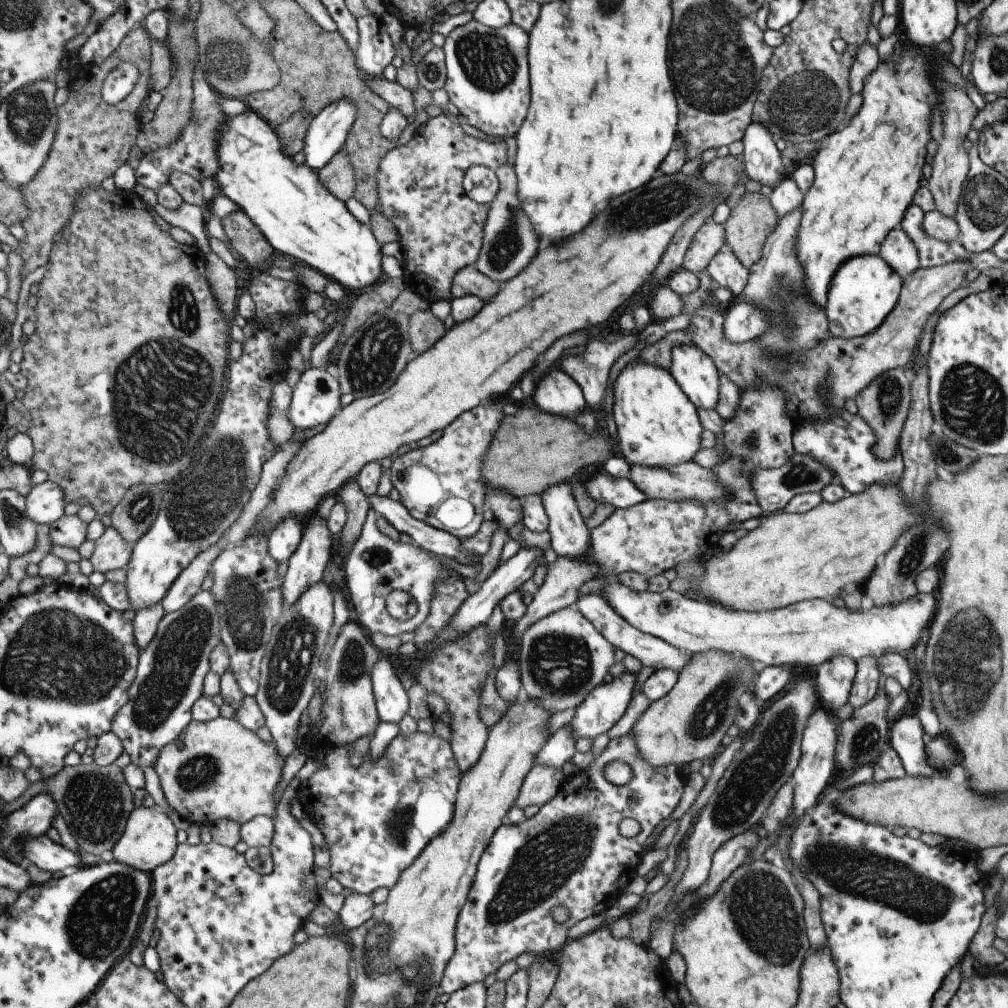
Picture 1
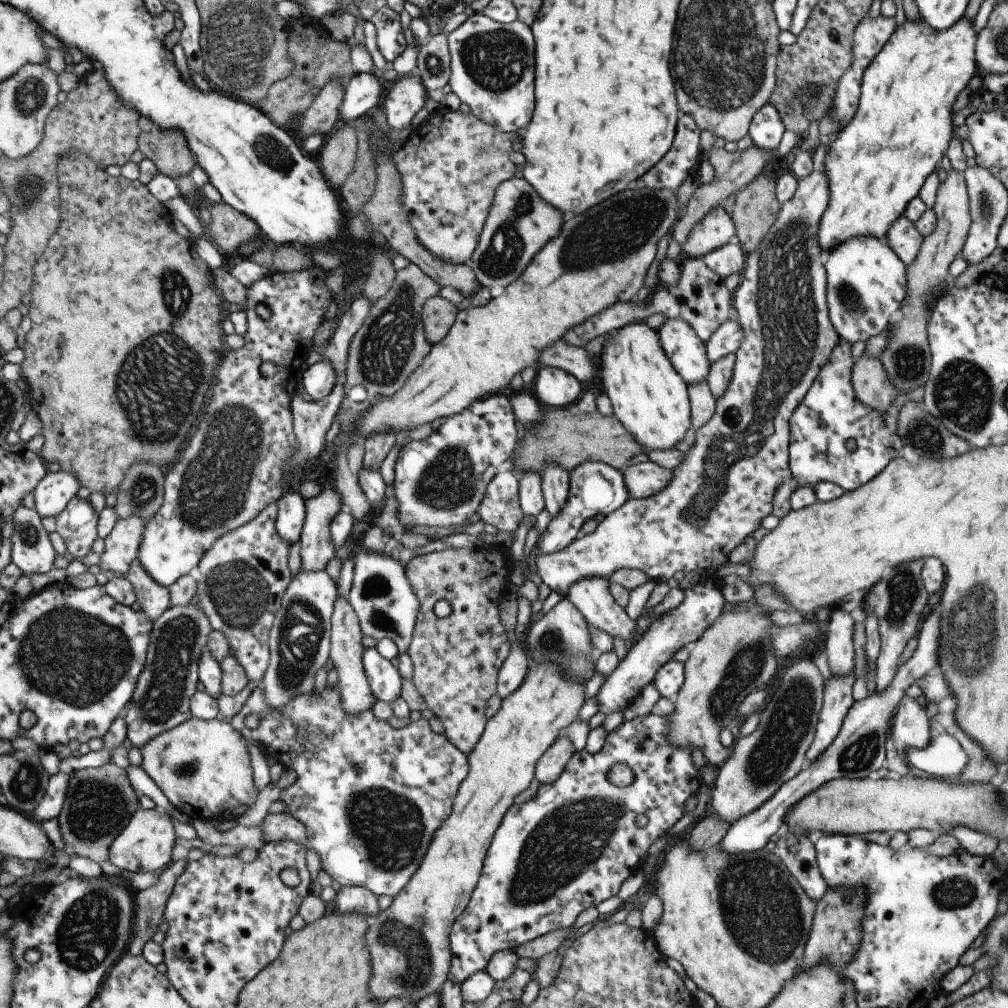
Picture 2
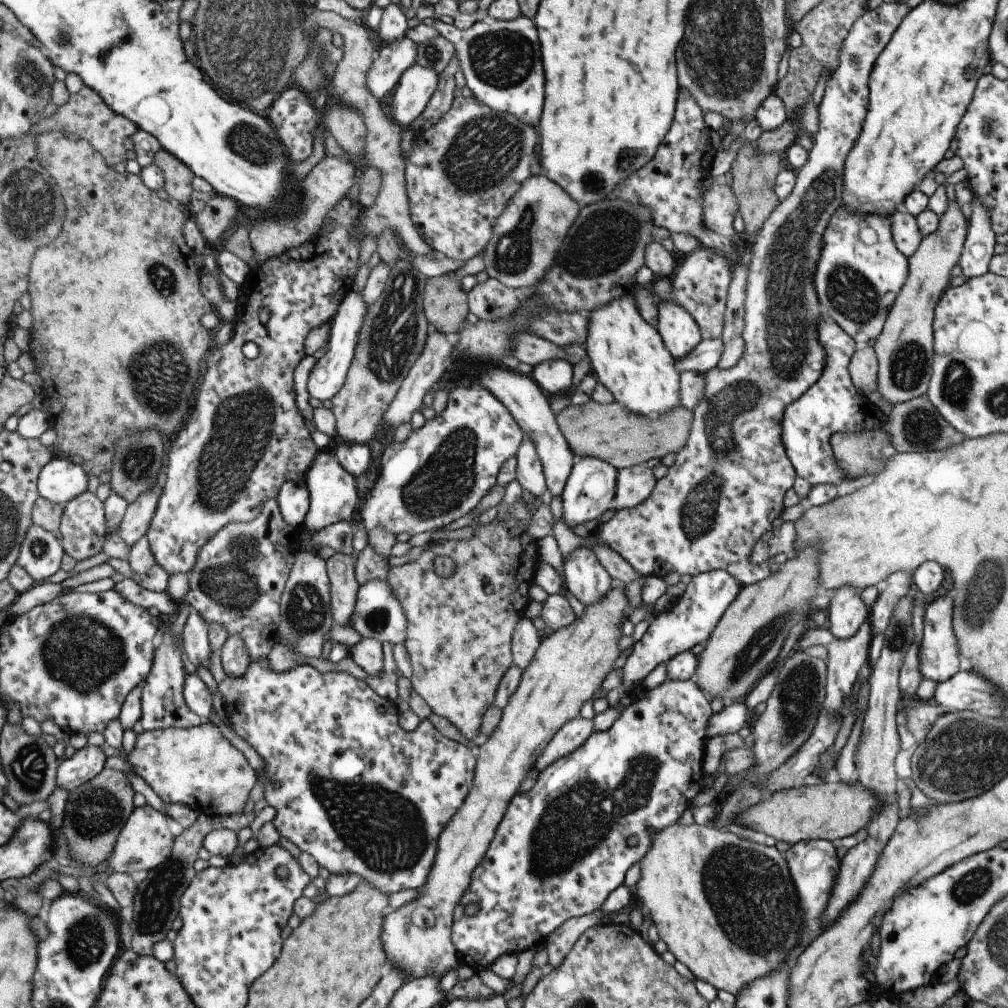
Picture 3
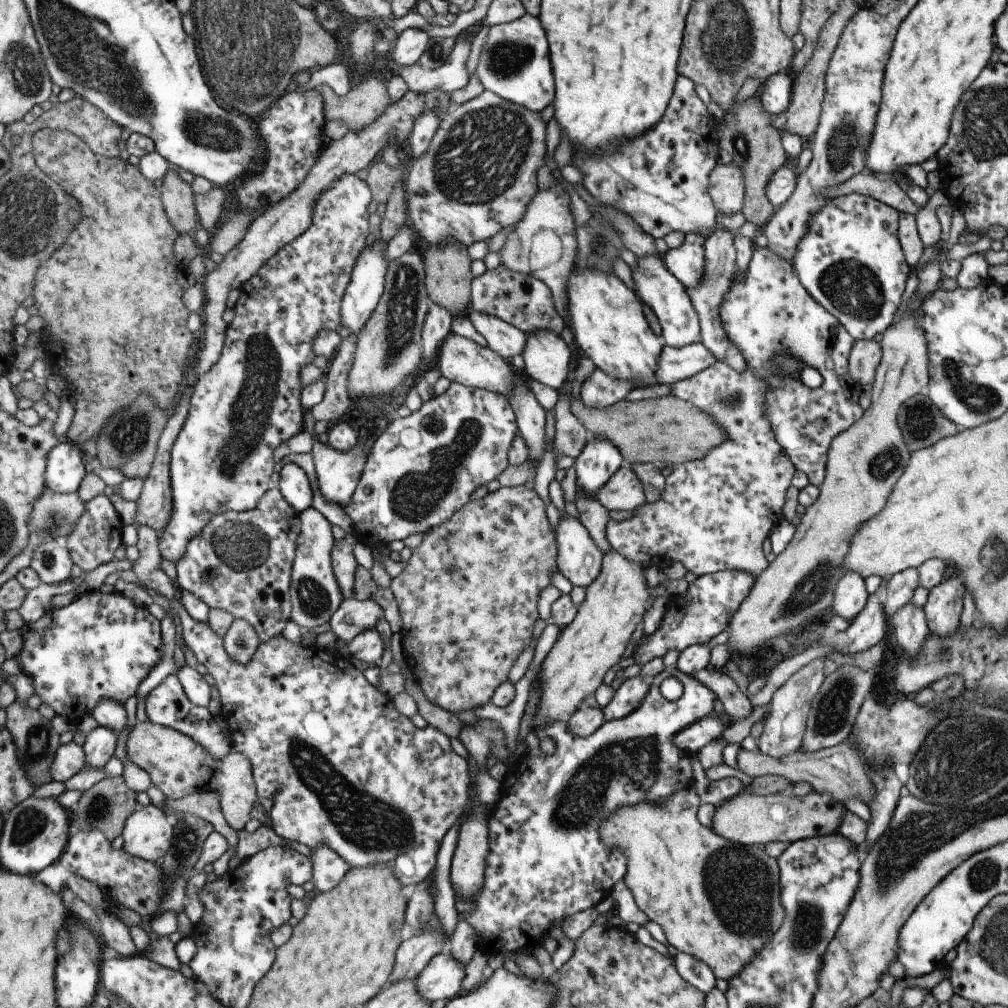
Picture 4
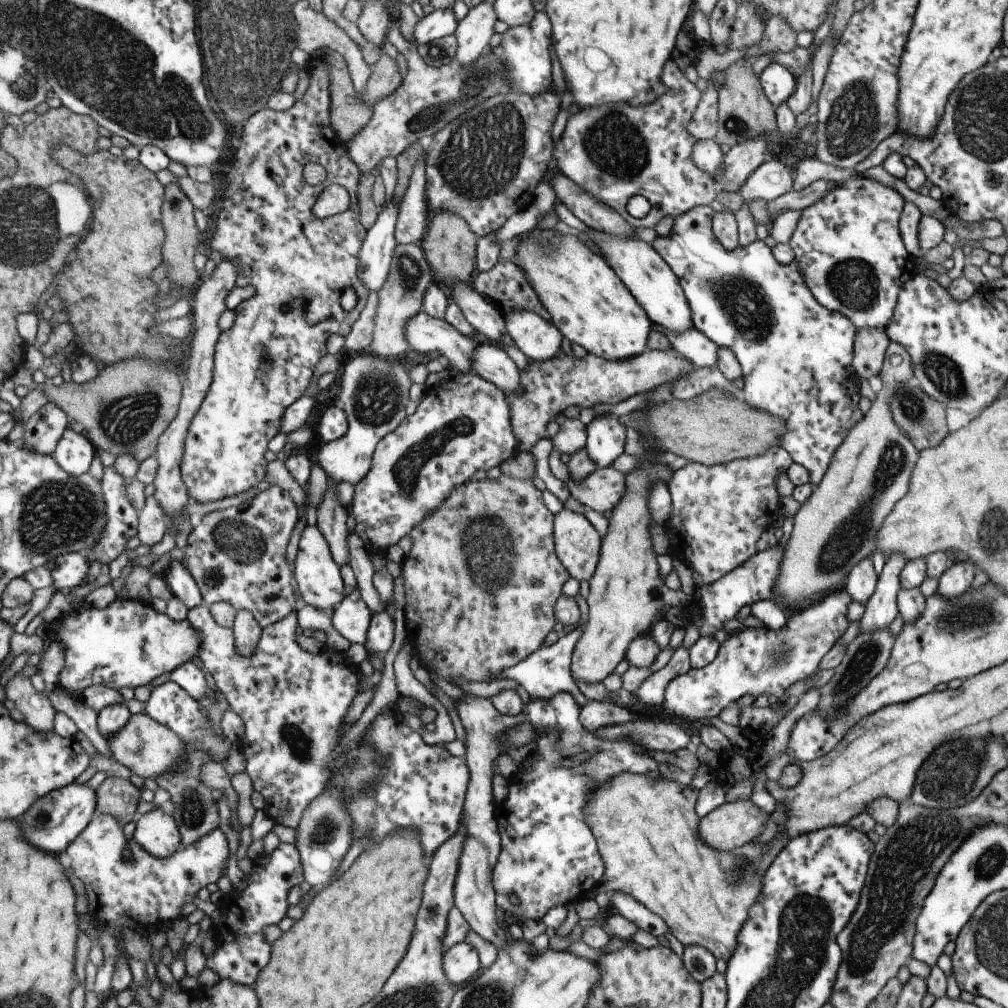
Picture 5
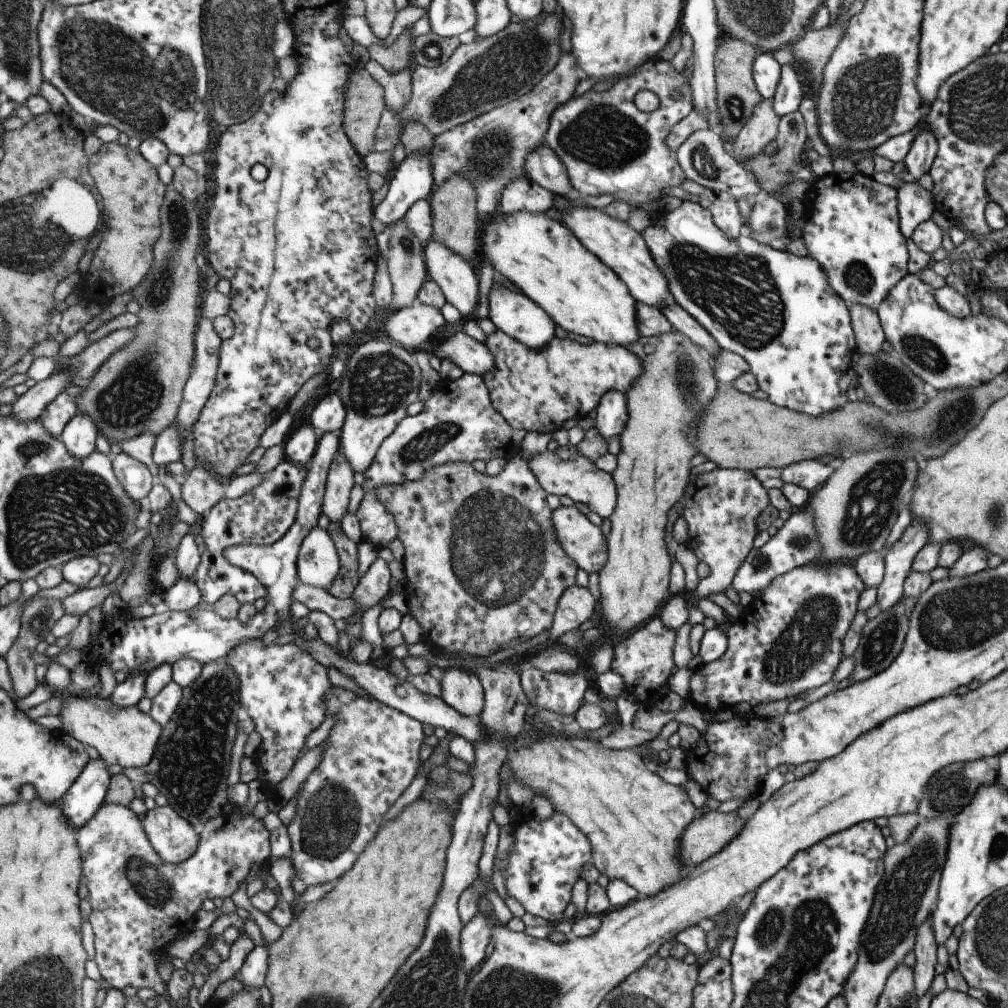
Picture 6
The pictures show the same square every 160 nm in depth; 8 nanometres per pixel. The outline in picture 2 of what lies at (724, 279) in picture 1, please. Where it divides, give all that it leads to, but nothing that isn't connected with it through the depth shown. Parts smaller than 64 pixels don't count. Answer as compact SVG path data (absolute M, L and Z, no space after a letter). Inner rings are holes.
M732 241L721 246L721 248L717 248L717 250L713 250L703 260L705 266L723 280L731 274L741 274L746 255L740 249L740 246L735 241Z

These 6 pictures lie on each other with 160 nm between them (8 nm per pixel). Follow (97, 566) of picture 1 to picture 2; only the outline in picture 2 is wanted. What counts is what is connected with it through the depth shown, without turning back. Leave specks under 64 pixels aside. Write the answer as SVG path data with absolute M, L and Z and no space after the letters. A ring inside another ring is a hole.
M127 516L115 522L111 532L103 539L105 546L99 554L101 573L111 571L118 576L125 576L131 562L137 557L137 550L146 522L135 516Z

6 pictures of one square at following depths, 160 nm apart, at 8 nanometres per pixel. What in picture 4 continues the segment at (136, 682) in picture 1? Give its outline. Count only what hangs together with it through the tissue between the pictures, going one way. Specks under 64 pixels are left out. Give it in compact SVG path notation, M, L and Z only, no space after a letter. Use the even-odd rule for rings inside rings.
M174 674L167 675L161 684L151 689L145 695L144 711L149 722L172 728L182 735L188 736L199 746L202 746L212 758L223 758L227 752L233 750L230 741L226 739L214 716L207 711L206 707L195 706L183 692L177 677Z

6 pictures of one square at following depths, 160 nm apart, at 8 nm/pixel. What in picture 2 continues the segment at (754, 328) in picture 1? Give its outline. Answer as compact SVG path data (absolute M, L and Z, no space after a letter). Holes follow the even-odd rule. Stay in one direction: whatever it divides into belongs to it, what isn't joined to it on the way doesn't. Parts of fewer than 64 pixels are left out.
M729 318L723 320L717 330L711 334L711 338L704 344L707 360L715 363L727 354L734 355L741 340L743 340L743 330L741 330L739 322L737 320L733 322Z

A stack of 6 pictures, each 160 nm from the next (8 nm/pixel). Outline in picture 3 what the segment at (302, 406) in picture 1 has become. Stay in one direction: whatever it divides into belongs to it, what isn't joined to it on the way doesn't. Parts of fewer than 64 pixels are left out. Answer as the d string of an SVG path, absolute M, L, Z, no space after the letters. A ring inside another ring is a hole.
M353 287L341 299L335 314L330 322L329 338L325 346L325 354L316 360L306 382L306 389L309 397L317 400L326 401L343 386L343 381L354 355L354 348L357 344L358 332L363 324L365 315L368 313L368 304L365 302L361 291Z

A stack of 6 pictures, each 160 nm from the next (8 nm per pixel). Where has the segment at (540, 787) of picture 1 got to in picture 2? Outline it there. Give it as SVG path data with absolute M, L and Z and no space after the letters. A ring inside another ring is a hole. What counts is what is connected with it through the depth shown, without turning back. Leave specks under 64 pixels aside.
M561 734L556 740L543 752L539 761L534 767L534 778L539 784L549 784L557 779L561 774L565 764L572 756L574 748L564 734Z

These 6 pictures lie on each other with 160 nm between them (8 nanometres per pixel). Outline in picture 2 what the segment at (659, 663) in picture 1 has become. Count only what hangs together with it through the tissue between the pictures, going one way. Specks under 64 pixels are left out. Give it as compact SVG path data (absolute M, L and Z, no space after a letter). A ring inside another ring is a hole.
M581 578L567 588L565 598L587 624L607 632L611 638L627 642L635 634L635 620L609 594L607 582L605 578Z

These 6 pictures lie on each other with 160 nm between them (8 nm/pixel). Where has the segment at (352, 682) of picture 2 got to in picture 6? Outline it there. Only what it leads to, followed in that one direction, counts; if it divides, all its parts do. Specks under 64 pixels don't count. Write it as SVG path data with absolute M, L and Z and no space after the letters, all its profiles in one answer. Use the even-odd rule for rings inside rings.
M337 452L332 458L326 474L324 495L322 496L321 513L340 528L340 518L346 511L349 490L353 486L354 470L345 457Z

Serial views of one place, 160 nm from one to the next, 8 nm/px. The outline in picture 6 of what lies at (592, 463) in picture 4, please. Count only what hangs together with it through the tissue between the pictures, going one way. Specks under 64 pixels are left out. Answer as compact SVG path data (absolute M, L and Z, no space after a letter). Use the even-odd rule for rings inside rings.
M608 390L597 403L593 427L604 441L608 441L611 436L617 436L623 430L625 421L626 401L623 393Z

